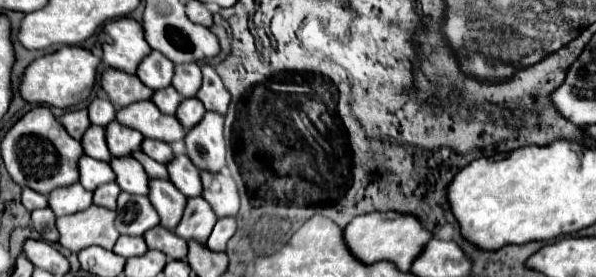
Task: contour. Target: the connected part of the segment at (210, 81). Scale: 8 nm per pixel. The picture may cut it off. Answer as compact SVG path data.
M202 64L202 86L196 94L196 98L204 104L206 110L214 110L220 114L226 114L230 104L230 92L224 88L220 76L210 64Z

